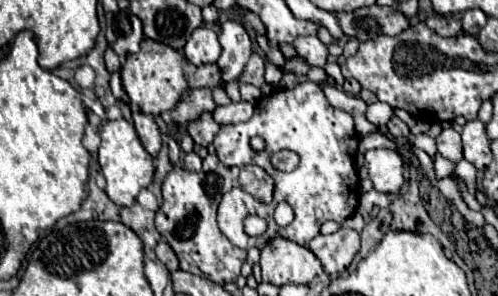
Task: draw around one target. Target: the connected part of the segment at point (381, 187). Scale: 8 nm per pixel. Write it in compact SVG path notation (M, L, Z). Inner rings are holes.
M373 149L365 153L365 167L373 187L381 193L397 193L403 185L403 161L395 151Z

